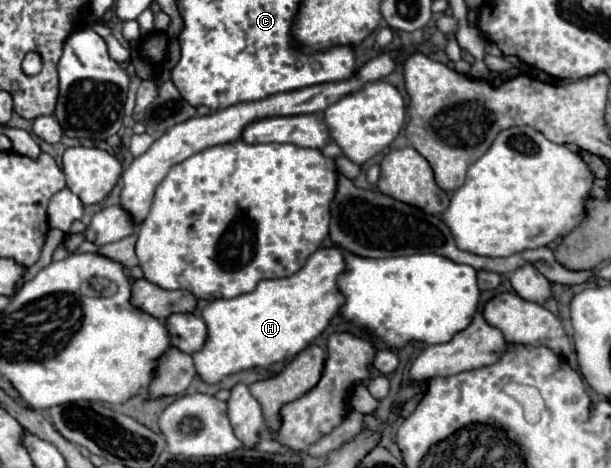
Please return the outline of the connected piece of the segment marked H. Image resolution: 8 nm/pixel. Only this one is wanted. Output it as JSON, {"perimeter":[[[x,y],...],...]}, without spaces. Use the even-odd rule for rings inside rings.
{"perimeter":[[[338,247],[318,249],[306,265],[284,279],[262,279],[258,287],[234,299],[216,299],[202,309],[208,337],[200,351],[192,353],[196,373],[206,383],[218,383],[232,373],[268,367],[294,359],[330,323],[342,305],[336,277],[342,273],[342,251]]]}

